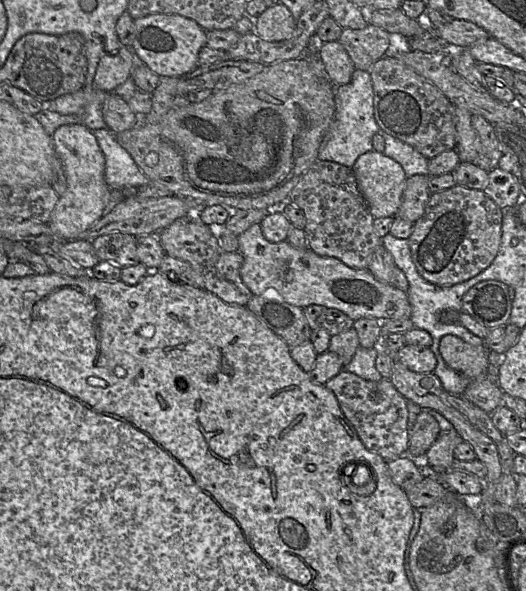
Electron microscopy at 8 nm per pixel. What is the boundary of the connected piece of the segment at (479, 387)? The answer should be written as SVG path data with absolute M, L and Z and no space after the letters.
M446 335L439 340L438 353L448 368L469 379L461 394L464 399L486 413L499 406L503 392L488 375L486 353L490 352L474 350L455 337Z

